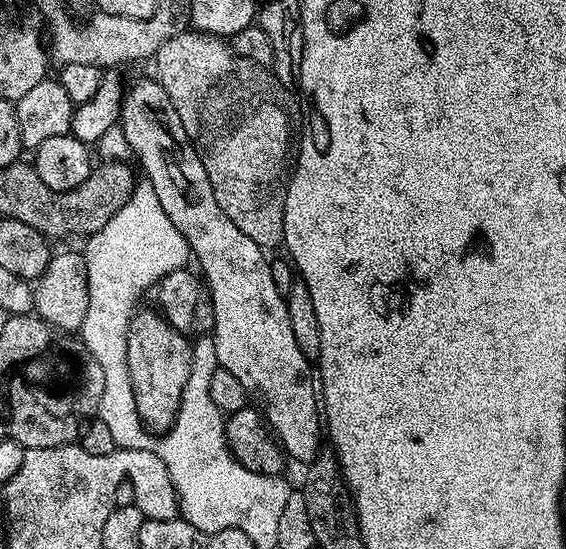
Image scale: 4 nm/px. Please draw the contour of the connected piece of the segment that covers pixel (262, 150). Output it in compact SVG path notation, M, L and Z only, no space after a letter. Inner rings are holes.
M185 30L179 32L174 38L170 38L170 42L166 42L166 46L162 46L156 51L154 63L156 63L154 79L162 86L162 90L166 90L174 110L178 110L178 118L182 118L182 130L186 130L198 158L202 158L202 166L206 166L206 178L210 178L214 198L218 198L218 206L222 206L226 218L230 218L230 222L234 222L234 226L238 226L238 230L242 230L242 234L246 234L246 238L254 238L254 242L259 248L271 250L275 244L277 247L284 239L286 190L294 167L294 132L292 136L292 124L299 125L302 120L301 109L296 109L296 100L292 97L293 89L289 85L283 84L276 77L276 73L272 71L271 67L245 56L239 56L232 49L232 45L227 39L218 36L205 36L203 32L195 30Z

